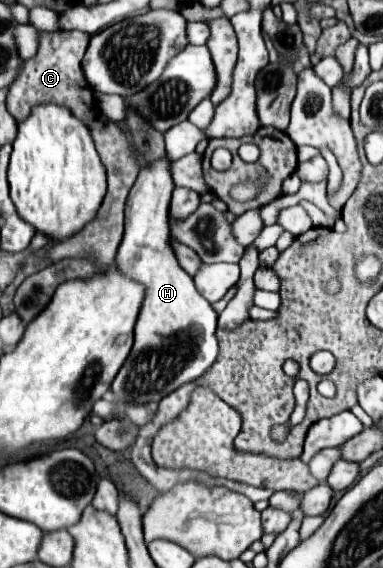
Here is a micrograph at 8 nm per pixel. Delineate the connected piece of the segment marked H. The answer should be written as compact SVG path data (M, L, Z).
M164 156L158 162L152 162L140 170L140 174L128 194L126 232L124 232L124 240L116 254L116 266L126 276L130 276L146 286L146 298L144 298L138 322L136 322L132 352L126 358L126 362L122 364L122 368L116 374L112 388L110 388L114 392L114 396L118 398L118 406L160 402L164 396L168 396L182 384L200 378L214 364L214 360L218 356L218 340L216 340L218 314L212 310L210 302L206 302L204 296L196 290L192 276L180 268L180 264L170 248L168 206L170 206L172 190L174 190L174 182L172 182L172 174L170 174L170 160L168 160L168 156Z

